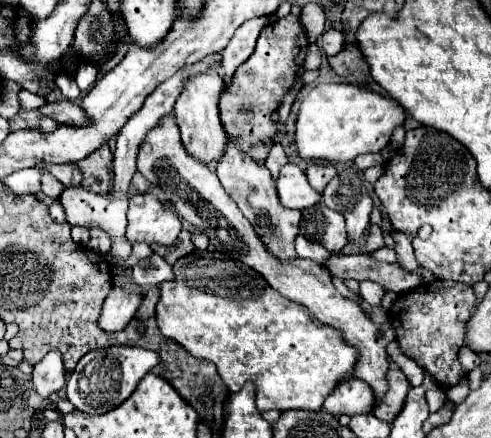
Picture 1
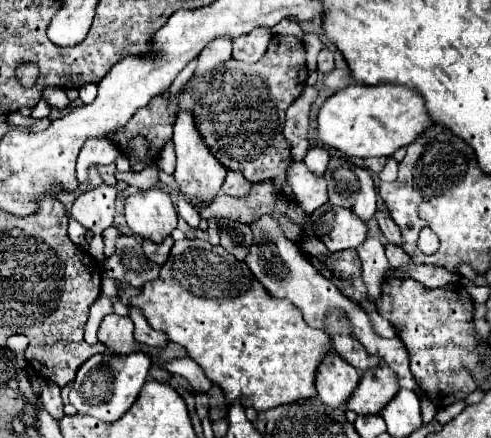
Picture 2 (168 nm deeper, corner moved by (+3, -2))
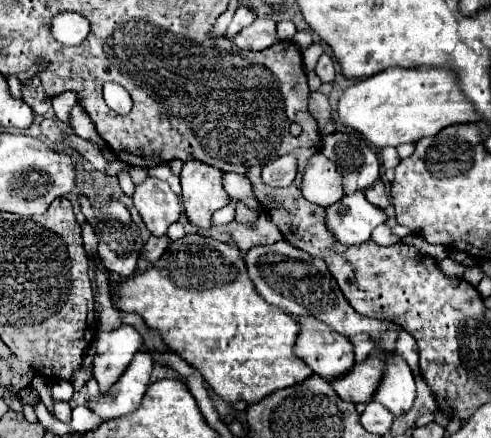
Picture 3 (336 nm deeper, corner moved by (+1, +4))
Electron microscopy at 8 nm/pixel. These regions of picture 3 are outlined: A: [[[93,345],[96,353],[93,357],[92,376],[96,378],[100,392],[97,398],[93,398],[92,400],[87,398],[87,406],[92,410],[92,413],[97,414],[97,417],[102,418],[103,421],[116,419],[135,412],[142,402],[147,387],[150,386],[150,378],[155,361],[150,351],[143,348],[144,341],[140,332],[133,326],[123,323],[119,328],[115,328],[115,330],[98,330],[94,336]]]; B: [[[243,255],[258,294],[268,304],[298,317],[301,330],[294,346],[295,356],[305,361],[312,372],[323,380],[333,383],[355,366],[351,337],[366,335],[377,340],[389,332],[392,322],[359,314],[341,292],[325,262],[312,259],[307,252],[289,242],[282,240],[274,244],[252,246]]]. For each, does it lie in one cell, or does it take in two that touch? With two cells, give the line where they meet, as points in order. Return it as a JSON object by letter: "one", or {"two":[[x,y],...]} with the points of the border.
{"A":{"two":[[142,348],[132,356],[130,362],[109,388],[100,391]]},"B":{"two":[[298,317],[303,315],[315,317],[349,339]]}}

